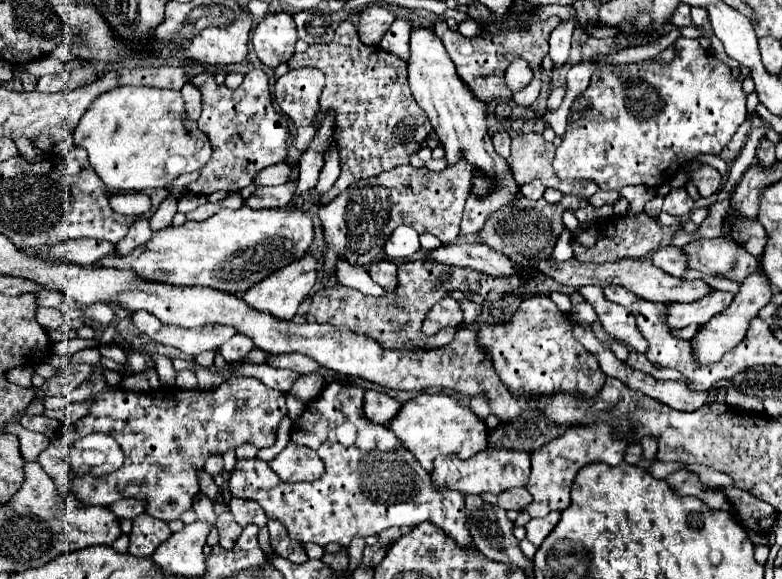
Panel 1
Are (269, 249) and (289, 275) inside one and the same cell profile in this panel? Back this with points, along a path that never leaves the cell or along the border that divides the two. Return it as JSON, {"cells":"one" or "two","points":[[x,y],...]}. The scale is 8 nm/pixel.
{"cells":"two","points":[[249,288],[260,283],[261,279],[268,278],[270,274],[276,273],[280,268],[299,260],[301,257],[304,257],[304,254],[309,252]]}

